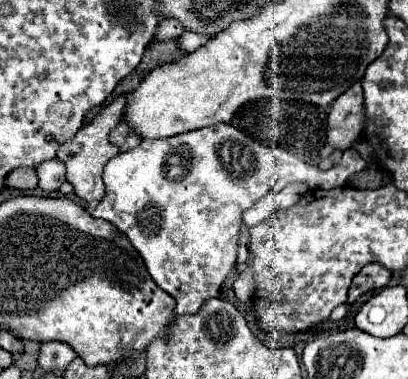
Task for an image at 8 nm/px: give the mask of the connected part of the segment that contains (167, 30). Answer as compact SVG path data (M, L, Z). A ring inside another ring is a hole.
M163 19L159 24L153 41L176 39L185 32L185 28L175 19Z

